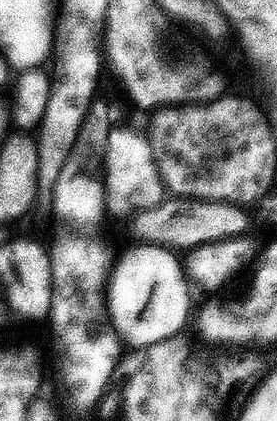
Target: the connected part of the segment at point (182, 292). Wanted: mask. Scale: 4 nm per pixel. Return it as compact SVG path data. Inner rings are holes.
M140 244L134 247L123 257L121 255L112 268L108 302L116 336L125 345L131 346L129 348L143 350L180 336L188 319L190 322L193 309L191 311L190 284L182 260L178 260L172 250L158 245Z

